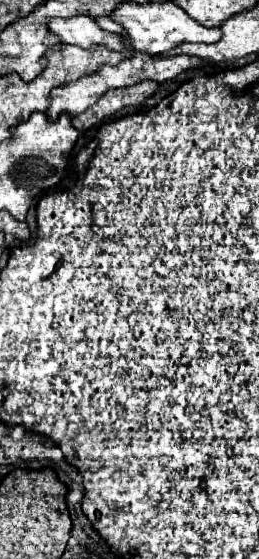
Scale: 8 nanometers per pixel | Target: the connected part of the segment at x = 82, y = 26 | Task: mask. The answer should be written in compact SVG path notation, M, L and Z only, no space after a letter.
M74 16L74 18L54 18L48 24L50 32L60 36L64 44L74 44L80 48L94 48L94 46L104 46L110 50L120 52L126 48L126 40L120 38L118 34L104 32L92 18L88 16Z

